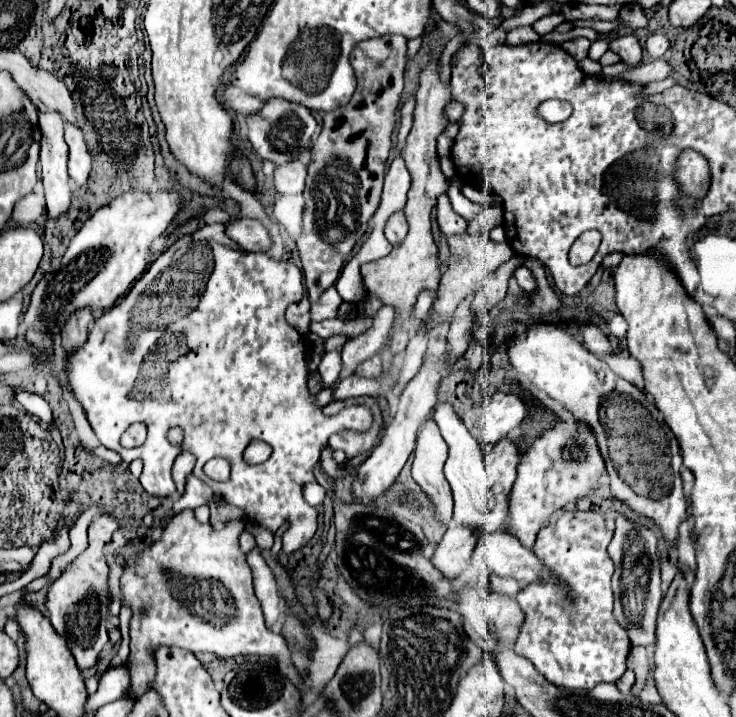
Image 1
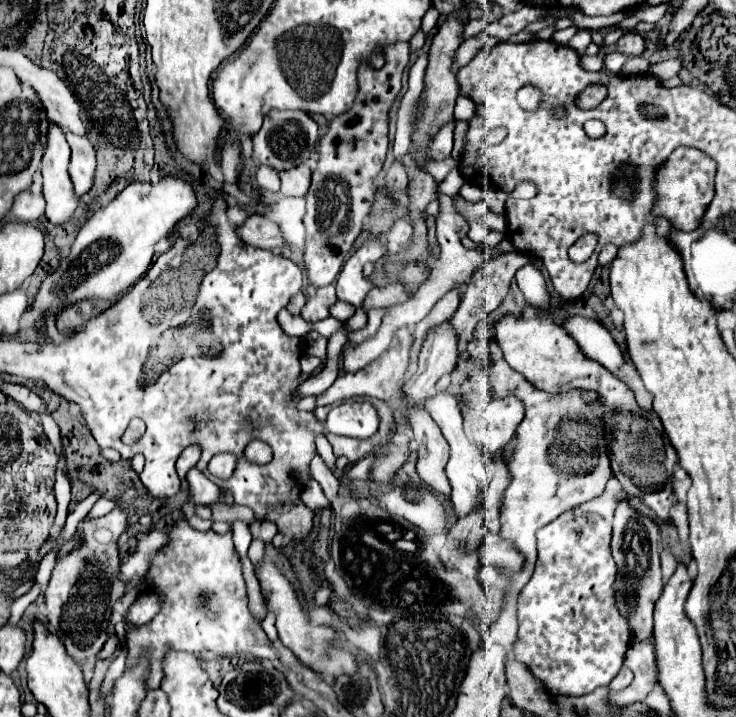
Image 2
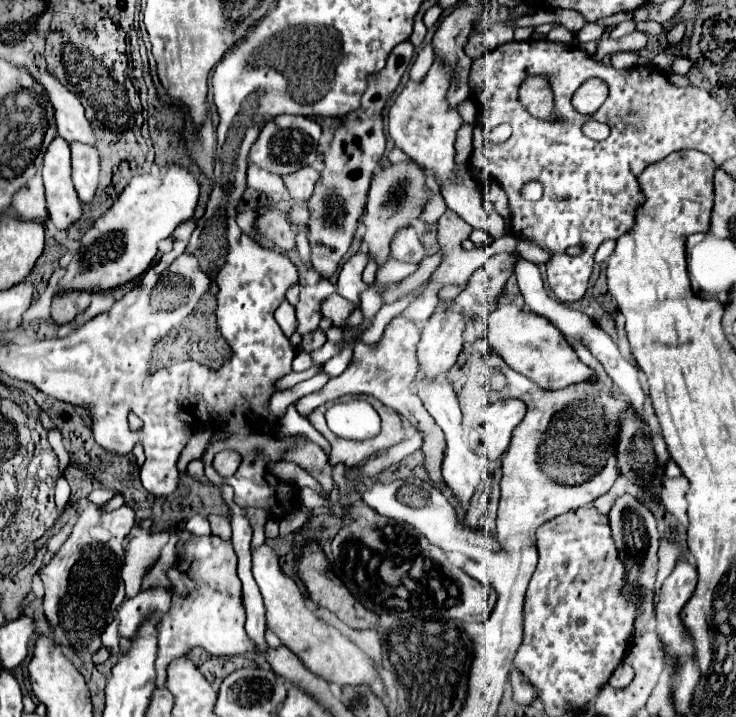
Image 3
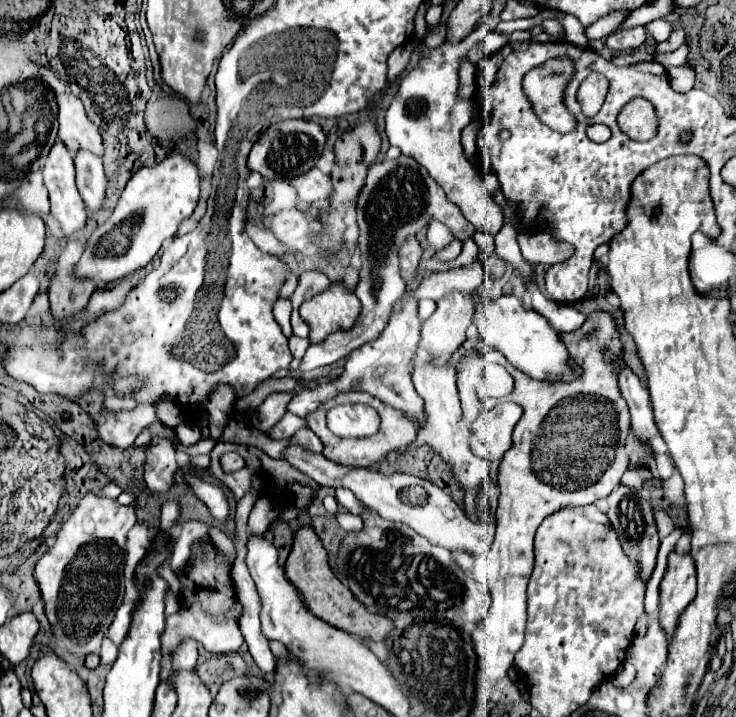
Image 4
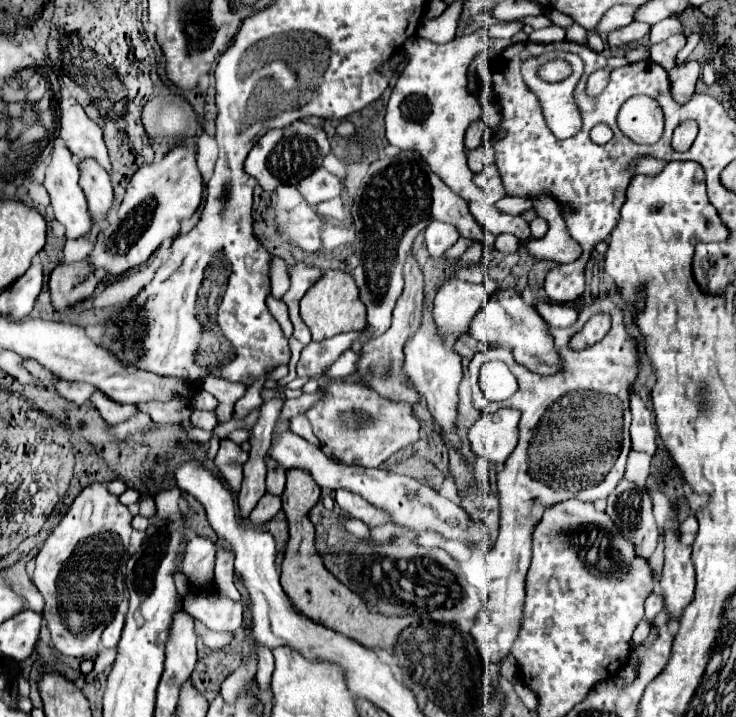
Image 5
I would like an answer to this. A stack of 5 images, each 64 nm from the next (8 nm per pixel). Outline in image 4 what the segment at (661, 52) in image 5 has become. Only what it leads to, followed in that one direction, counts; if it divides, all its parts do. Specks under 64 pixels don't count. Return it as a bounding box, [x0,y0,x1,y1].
[656,30,686,54]

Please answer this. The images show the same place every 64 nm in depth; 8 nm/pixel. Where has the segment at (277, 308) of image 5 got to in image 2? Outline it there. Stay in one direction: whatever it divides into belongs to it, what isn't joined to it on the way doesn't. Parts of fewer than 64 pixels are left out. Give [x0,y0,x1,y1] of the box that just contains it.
[278,308,308,336]

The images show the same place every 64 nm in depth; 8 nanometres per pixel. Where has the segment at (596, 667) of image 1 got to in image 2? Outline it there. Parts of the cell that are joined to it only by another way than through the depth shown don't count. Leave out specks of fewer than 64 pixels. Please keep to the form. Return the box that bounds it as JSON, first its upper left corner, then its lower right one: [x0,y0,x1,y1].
[514,508,630,696]

